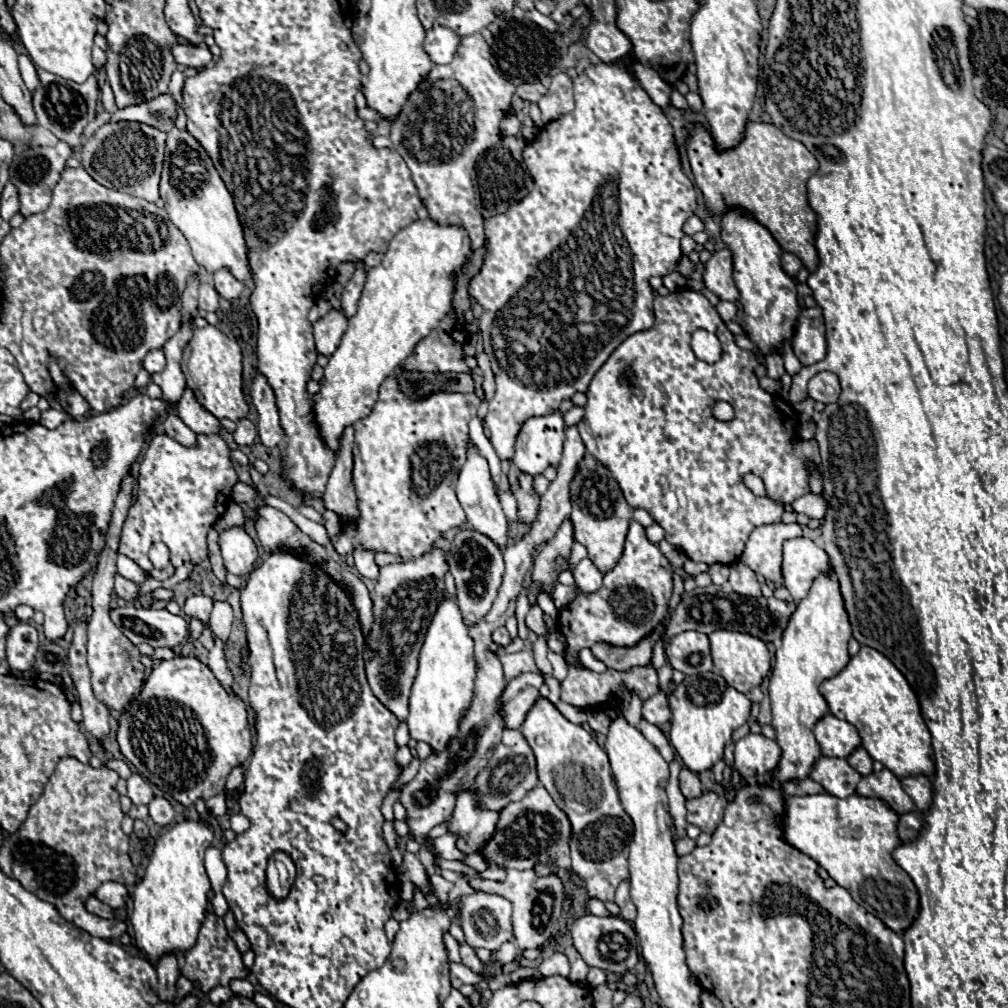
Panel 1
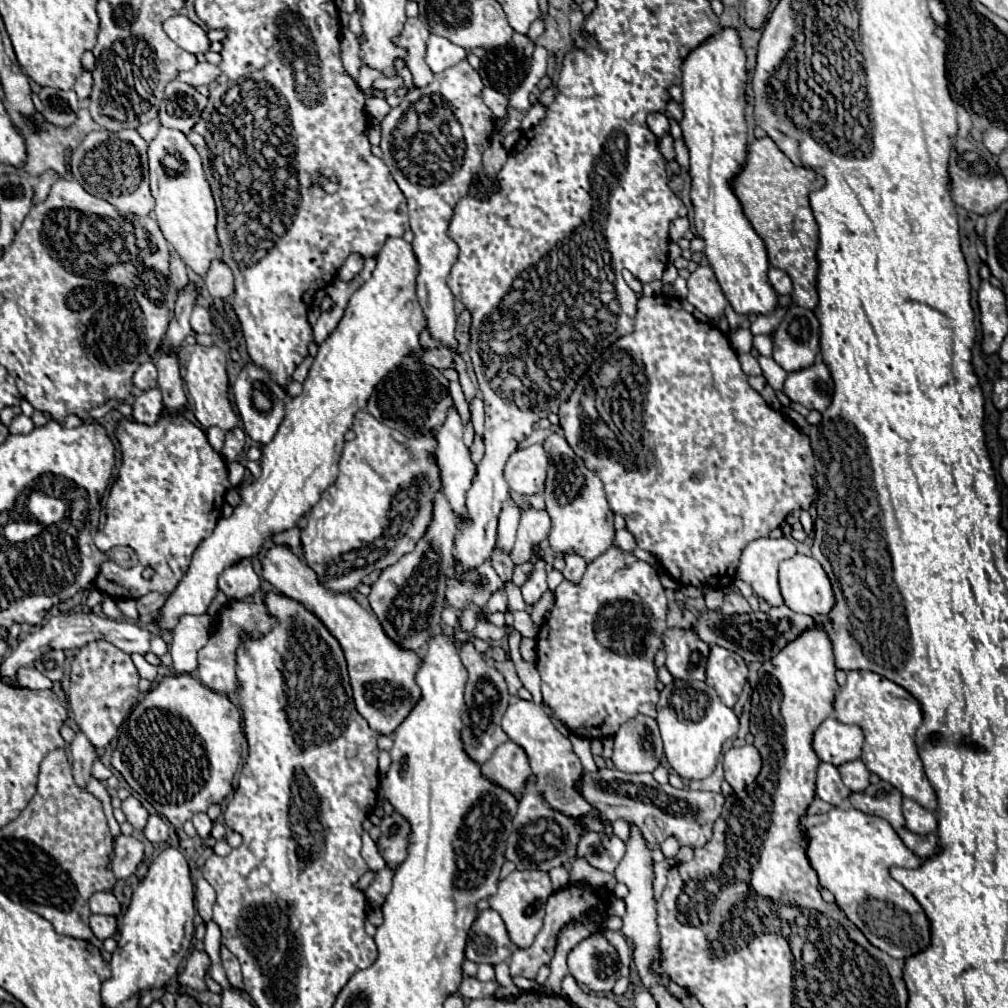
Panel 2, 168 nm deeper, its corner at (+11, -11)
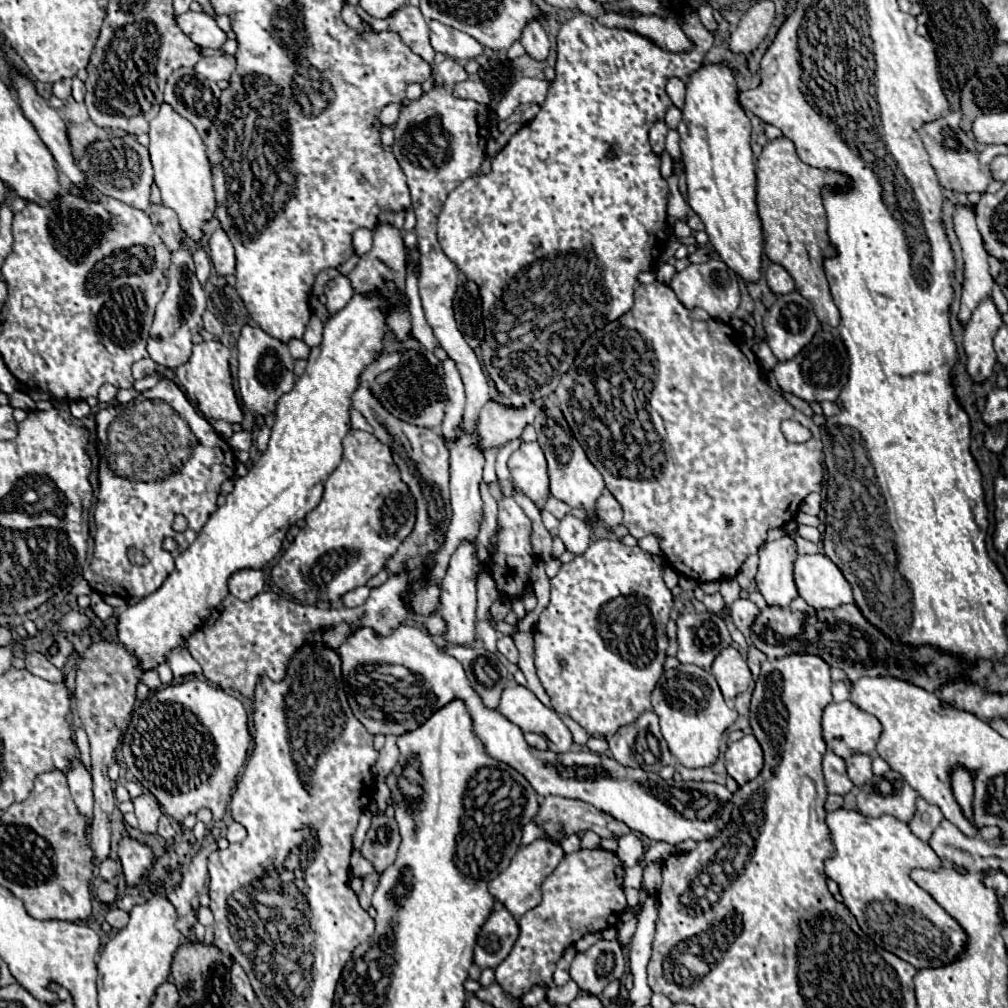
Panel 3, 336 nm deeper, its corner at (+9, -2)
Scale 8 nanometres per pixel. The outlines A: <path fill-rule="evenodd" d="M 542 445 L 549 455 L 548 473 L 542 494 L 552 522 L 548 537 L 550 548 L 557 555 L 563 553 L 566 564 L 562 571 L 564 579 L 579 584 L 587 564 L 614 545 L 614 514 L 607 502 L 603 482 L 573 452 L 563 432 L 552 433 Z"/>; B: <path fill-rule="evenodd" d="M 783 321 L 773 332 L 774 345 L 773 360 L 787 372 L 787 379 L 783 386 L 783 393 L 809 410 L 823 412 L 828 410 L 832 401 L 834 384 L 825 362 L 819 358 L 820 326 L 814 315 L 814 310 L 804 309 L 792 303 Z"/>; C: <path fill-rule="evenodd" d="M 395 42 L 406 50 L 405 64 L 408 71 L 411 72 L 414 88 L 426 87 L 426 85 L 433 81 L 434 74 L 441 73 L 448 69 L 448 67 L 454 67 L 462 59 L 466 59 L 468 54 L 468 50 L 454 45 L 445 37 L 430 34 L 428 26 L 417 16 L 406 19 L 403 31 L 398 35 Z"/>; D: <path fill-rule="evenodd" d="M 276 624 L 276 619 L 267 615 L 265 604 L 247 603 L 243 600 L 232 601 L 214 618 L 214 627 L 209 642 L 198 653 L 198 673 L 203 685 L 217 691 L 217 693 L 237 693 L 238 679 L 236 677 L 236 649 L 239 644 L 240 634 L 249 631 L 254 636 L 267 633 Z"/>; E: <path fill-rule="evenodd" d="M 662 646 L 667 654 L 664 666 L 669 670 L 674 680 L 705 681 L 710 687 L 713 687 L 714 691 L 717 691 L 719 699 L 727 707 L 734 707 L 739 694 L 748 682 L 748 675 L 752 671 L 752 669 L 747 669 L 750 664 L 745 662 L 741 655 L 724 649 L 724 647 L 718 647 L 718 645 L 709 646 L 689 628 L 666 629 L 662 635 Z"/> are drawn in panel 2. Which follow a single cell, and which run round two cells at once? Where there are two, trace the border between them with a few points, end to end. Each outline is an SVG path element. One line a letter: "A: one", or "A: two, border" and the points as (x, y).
A: two, border (563, 555), (574, 551), (587, 563)
B: two, border (819, 358), (809, 366), (787, 374)
C: two, border (430, 34), (425, 43), (424, 60), (433, 74)
D: one
E: two, border (710, 646), (705, 664), (705, 680)

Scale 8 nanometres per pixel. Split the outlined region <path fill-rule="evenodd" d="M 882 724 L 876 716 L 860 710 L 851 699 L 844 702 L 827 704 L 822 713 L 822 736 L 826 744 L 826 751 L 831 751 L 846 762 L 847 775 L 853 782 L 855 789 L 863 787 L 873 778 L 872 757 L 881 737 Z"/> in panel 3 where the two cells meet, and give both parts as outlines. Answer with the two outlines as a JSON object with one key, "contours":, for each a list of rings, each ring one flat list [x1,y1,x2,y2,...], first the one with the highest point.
{"contours":[[[851,699,844,702,827,704,822,713,822,736,826,744,826,751,831,751,840,758,848,759,855,754,873,756,881,737,882,724,876,716,860,710]],[[855,754,845,759,847,775,849,775,855,789,863,787,868,780,873,778,872,757,868,754]]]}

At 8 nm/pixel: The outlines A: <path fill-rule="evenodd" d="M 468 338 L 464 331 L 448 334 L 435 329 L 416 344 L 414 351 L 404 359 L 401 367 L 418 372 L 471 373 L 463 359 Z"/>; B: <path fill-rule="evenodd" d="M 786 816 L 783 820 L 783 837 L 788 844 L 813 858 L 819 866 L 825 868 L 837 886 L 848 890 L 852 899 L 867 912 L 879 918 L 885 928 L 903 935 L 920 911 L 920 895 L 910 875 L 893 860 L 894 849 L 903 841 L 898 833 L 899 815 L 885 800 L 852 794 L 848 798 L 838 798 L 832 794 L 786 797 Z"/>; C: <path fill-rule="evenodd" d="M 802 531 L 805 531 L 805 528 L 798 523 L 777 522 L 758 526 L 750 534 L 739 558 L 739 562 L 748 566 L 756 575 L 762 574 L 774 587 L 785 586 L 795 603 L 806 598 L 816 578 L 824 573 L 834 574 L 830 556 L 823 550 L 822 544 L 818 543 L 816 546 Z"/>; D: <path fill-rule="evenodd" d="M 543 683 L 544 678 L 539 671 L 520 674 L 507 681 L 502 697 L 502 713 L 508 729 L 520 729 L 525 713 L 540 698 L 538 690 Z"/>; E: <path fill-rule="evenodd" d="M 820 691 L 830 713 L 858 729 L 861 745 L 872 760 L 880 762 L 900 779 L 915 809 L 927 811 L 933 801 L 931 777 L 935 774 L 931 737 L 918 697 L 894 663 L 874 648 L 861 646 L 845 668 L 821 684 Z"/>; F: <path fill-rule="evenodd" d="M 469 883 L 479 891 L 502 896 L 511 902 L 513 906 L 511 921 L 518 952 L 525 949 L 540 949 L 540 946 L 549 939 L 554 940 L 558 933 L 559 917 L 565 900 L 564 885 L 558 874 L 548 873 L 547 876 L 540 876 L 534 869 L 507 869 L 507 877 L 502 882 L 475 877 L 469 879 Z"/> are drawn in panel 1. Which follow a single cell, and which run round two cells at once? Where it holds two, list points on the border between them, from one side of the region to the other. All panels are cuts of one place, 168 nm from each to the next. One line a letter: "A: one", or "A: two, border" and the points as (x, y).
A: one
B: one
C: two, border (804, 535), (787, 539), (782, 544), (781, 570), (783, 584)
D: one
E: two, border (930, 777), (923, 774), (915, 776), (905, 775), (900, 779)
F: one

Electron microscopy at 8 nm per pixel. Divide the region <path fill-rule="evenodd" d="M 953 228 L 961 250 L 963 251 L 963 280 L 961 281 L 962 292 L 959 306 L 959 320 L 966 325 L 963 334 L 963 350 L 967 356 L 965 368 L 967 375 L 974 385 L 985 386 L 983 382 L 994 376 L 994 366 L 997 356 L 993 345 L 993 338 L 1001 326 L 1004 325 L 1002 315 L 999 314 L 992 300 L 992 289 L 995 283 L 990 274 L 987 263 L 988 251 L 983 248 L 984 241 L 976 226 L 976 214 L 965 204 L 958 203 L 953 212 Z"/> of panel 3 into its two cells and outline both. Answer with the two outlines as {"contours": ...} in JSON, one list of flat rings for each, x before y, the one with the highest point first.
{"contours":[[[958,203,953,212,953,228,955,228,955,234,957,234,956,236,963,251,963,280,961,281,961,305,959,306,958,316,959,320,967,325,978,304,988,298,992,298,992,289,995,280,990,274,990,267,987,263,988,251,983,248,984,241,976,226,976,214,969,206]],[[992,298,978,304,966,325,963,334,963,350,967,356,965,368,967,375,974,385,985,386,983,382,994,376,994,366,997,356,993,338,1004,325]]]}

